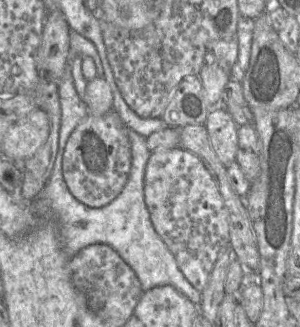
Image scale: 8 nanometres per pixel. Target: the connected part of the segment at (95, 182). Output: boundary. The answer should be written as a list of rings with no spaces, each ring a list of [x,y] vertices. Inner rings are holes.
[[[112,110],[102,116],[88,114],[69,136],[62,158],[63,179],[71,195],[87,207],[104,207],[123,190],[132,159],[127,128]]]

